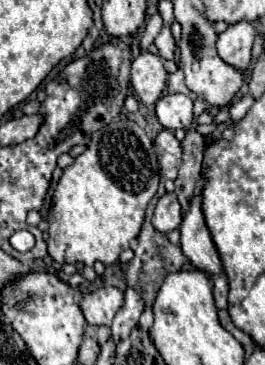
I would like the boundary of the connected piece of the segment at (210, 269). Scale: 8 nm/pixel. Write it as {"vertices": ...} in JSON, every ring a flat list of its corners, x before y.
{"vertices":[[198,179,196,185,198,185,196,197,192,199,190,211,186,213,182,227,180,227,180,233,182,233,180,249,198,271,212,277,212,275,220,275,222,265,220,265,216,247,212,245,208,227,204,225,204,215,200,213,200,185,204,185,204,181]]}

